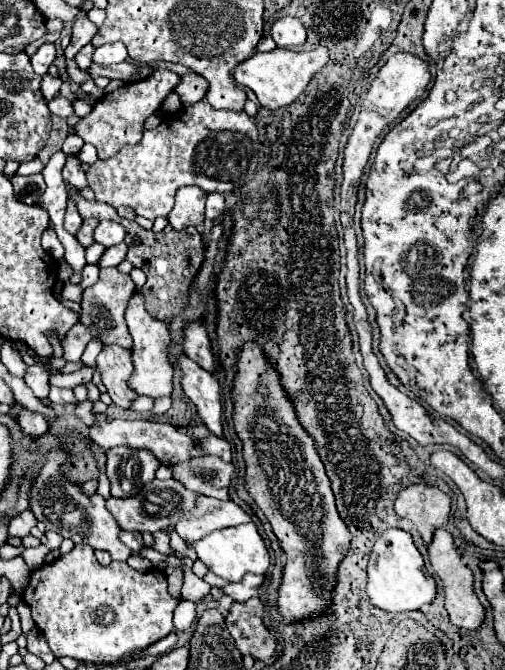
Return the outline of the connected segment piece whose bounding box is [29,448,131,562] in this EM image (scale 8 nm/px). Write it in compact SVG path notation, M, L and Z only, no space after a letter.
M51 448L45 454L45 464L39 470L33 486L31 486L31 500L29 500L29 508L35 514L35 518L39 522L43 522L47 526L47 530L53 530L57 534L61 534L63 538L73 540L75 544L85 542L93 548L101 548L107 550L111 554L113 560L125 562L131 556L131 550L119 542L119 526L115 526L115 518L111 518L111 512L105 508L105 498L101 498L99 494L93 496L85 496L81 486L71 482L69 478L65 478L61 474L61 468L67 464L67 452L63 448Z

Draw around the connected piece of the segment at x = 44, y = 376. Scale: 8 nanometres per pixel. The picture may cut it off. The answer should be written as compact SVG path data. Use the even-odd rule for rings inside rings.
M39 364L29 366L25 372L25 384L35 392L39 400L43 400L49 394L49 372Z

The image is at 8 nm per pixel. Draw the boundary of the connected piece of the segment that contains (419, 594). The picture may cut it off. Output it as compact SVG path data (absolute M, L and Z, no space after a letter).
M391 528L381 534L379 542L375 542L369 564L367 564L365 592L367 592L369 602L375 608L381 608L387 612L419 610L421 606L429 604L435 598L435 594L437 594L435 580L425 572L425 562L423 562L419 550L415 548L409 532Z

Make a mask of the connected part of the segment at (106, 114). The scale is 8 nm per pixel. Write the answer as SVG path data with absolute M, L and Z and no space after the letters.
M155 70L145 80L123 84L115 92L99 98L93 104L93 110L75 124L75 132L85 142L89 142L97 148L97 154L101 160L107 160L107 158L115 156L119 152L119 148L123 148L125 144L139 142L139 138L143 136L145 118L149 118L151 114L155 114L161 108L161 102L165 100L165 96L169 92L173 92L175 82L179 82L177 74L173 74L169 70Z

